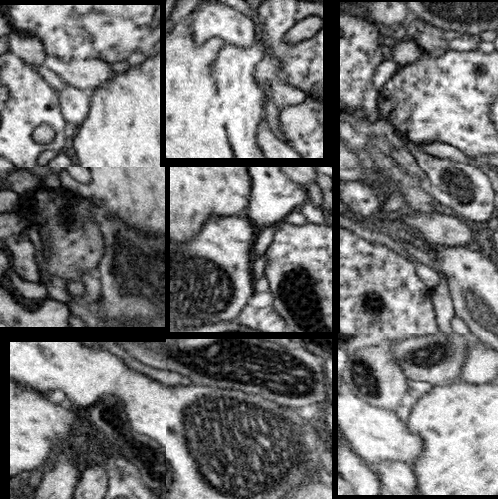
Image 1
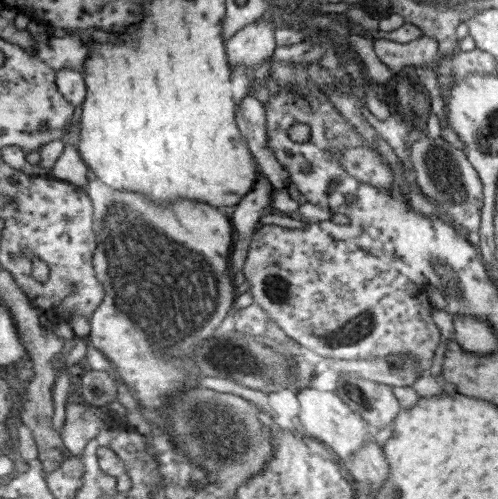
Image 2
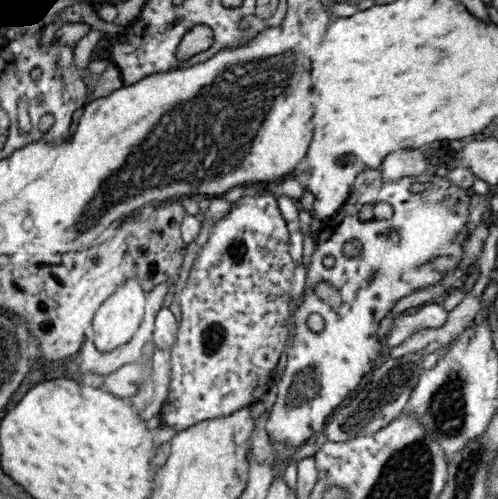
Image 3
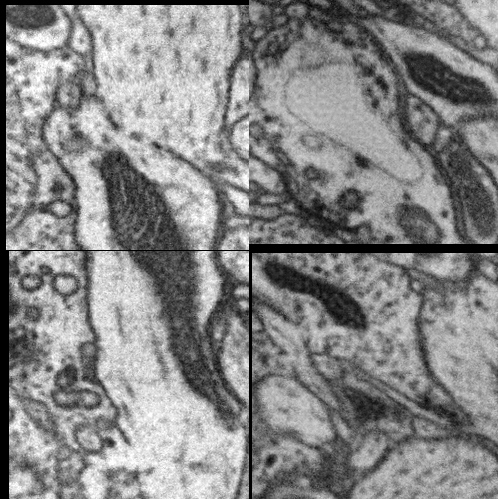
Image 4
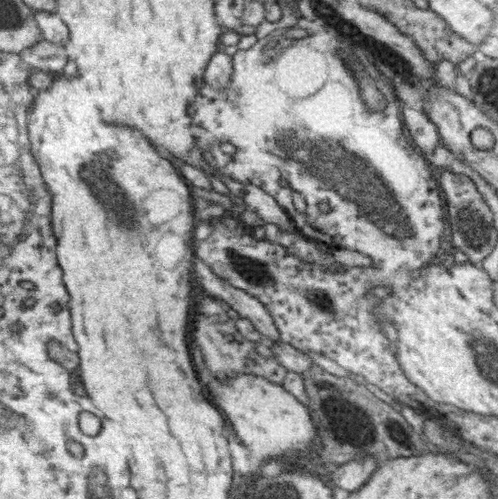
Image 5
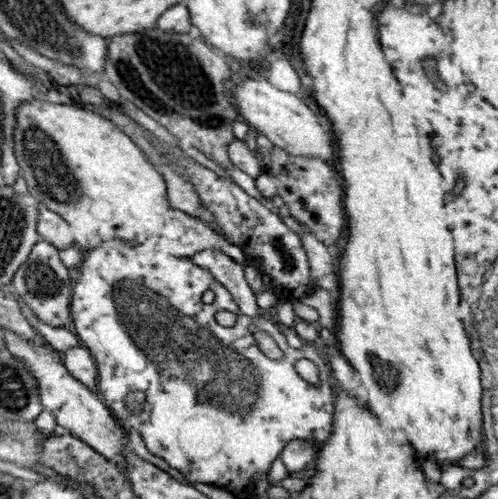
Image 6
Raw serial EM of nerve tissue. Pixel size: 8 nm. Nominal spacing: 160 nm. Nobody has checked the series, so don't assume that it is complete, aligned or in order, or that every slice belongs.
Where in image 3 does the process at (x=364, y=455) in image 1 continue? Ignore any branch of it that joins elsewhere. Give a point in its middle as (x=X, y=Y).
(x=118, y=320)

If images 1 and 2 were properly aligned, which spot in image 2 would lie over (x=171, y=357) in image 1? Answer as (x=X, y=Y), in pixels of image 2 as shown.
(x=172, y=351)

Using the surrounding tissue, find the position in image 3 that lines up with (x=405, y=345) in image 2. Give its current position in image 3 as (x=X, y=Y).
(x=209, y=394)

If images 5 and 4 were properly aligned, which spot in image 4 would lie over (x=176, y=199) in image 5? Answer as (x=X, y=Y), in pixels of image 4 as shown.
(x=188, y=189)

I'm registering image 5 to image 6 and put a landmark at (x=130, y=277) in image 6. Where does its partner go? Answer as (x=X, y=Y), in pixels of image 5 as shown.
(x=378, y=224)

